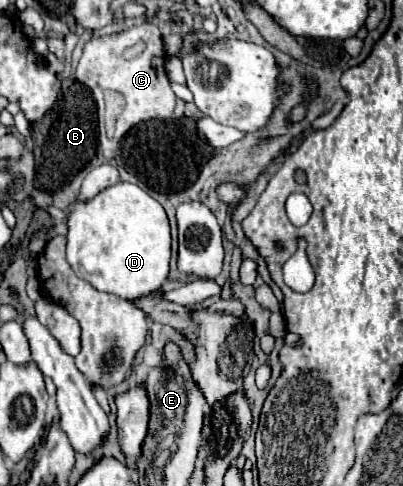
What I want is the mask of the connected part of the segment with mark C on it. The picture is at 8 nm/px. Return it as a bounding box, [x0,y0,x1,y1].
[77,22,177,142]

